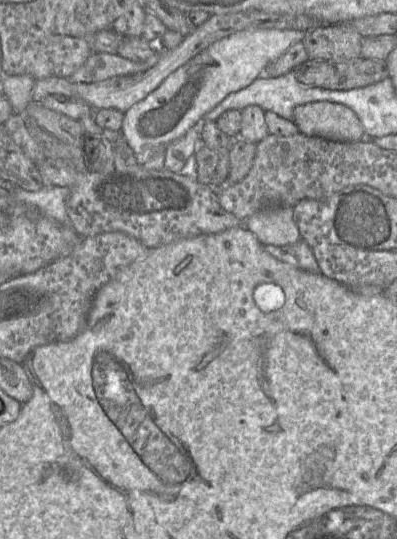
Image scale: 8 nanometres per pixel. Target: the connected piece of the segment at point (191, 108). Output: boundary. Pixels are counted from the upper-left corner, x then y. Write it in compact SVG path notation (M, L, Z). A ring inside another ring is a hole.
M248 29L236 32L218 40L191 59L187 64L171 73L160 86L145 99L136 103L125 112L121 133L139 159L142 167L151 153L163 148L170 142L182 137L186 132L198 127L205 115L225 99L230 93L246 88L265 74L297 41L303 41L306 32L282 29Z

